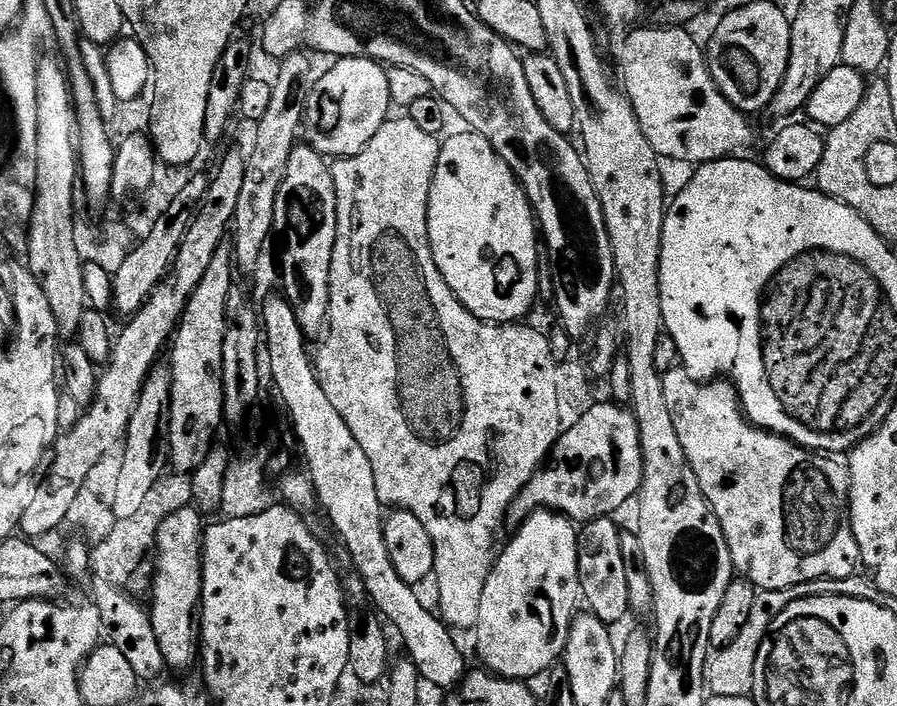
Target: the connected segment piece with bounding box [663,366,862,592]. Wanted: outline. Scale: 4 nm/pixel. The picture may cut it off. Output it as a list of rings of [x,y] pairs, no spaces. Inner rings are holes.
[[[682,366],[663,373],[663,378],[666,406],[670,406],[674,430],[678,430],[678,438],[702,486],[702,494],[722,526],[732,555],[733,569],[765,592],[786,590],[811,580],[857,575],[862,561],[848,506],[852,475],[848,473],[847,459],[801,448],[785,436],[757,428],[744,414],[736,385],[727,379],[701,382]]]

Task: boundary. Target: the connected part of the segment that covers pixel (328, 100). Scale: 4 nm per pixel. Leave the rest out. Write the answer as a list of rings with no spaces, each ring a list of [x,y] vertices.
[[[346,56],[335,61],[333,68],[329,67],[321,76],[320,81],[312,87],[306,105],[307,143],[311,144],[326,158],[343,158],[358,154],[368,145],[370,138],[378,134],[378,130],[389,119],[388,112],[394,108],[391,98],[389,69],[378,60],[371,60],[369,56]]]

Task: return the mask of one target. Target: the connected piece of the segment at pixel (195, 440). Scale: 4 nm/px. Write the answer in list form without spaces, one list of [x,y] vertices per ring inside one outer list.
[[[225,242],[214,250],[202,282],[184,307],[176,326],[172,352],[172,397],[170,398],[170,464],[177,473],[191,474],[213,451],[212,439],[224,418],[224,371],[222,370],[222,342],[226,334],[226,298],[234,283],[234,248]]]

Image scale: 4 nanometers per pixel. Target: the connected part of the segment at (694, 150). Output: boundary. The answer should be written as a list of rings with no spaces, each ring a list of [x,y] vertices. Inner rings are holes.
[[[636,26],[624,40],[624,49],[620,52],[620,72],[624,75],[622,91],[632,104],[634,114],[656,151],[656,155],[668,160],[681,160],[684,164],[699,166],[715,160],[731,157],[739,148],[744,148],[752,140],[752,124],[747,115],[741,112],[727,100],[718,90],[714,78],[708,69],[708,58],[705,49],[700,48],[690,38],[684,26],[665,28],[651,26],[640,28]]]

